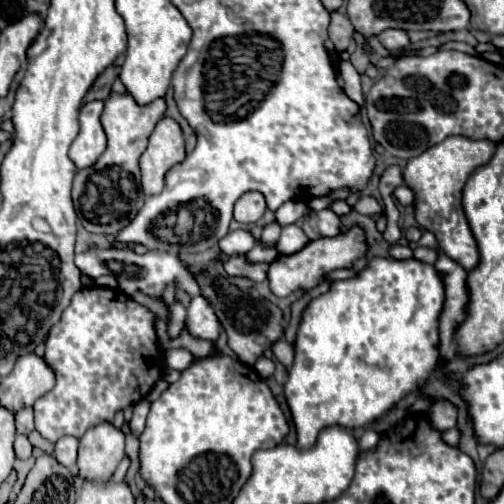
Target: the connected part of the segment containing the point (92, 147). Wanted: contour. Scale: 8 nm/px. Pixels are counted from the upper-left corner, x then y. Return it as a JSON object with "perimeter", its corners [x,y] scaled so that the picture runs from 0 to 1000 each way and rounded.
{"perimeter":[[[179,200],[159,216],[159,260],[139,288],[139,315],[155,335],[179,331],[210,296],[210,268],[198,248],[206,200]]]}

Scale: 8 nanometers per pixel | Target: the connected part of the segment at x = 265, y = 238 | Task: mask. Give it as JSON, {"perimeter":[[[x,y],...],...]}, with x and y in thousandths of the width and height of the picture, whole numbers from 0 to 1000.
{"perimeter":[[[548,438],[526,448],[516,476],[536,488],[548,488],[558,464],[558,450]]]}

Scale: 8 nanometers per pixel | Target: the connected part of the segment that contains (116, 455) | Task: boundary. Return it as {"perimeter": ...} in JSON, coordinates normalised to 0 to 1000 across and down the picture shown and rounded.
{"perimeter":[[[198,839],[167,859],[155,891],[155,946],[214,958],[246,907],[246,859],[218,839]]]}

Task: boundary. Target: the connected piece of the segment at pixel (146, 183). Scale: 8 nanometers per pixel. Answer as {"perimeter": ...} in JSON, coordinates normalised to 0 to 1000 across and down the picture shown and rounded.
{"perimeter":[[[321,232],[294,280],[294,296],[278,312],[282,375],[290,387],[310,387],[325,371],[325,347],[337,331],[369,315],[365,264],[349,236]]]}

